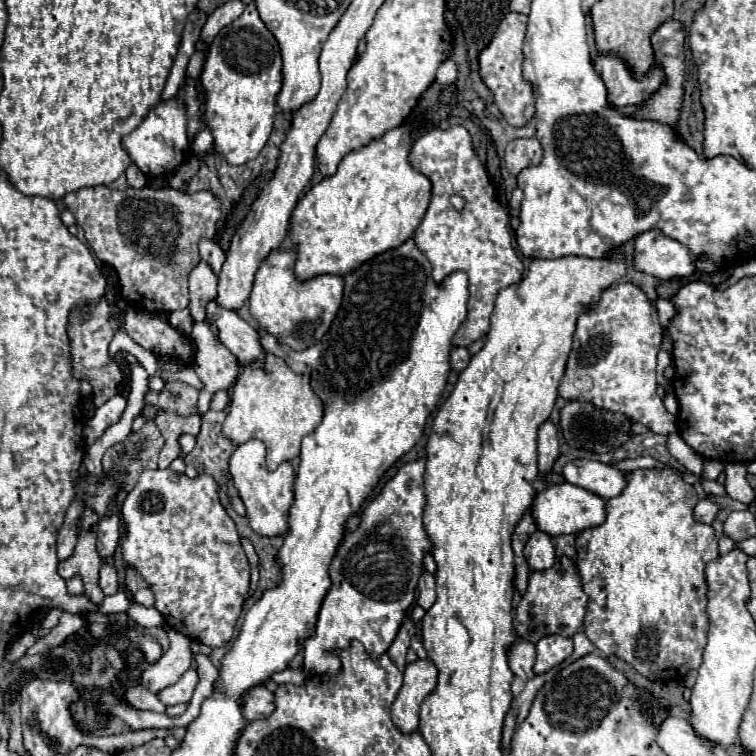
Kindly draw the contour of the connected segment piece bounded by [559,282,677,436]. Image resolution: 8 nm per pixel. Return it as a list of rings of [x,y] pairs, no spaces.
[[[629,282],[607,288],[601,300],[577,322],[573,350],[559,384],[559,396],[567,402],[593,402],[593,406],[601,410],[621,412],[631,422],[639,422],[655,434],[669,436],[677,432],[677,418],[665,410],[655,392],[661,332],[655,306],[645,292]]]

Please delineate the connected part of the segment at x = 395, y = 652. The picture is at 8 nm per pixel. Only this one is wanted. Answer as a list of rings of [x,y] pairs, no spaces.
[[[401,628],[399,630],[399,634],[397,634],[397,638],[393,640],[393,644],[389,646],[389,650],[387,650],[387,654],[391,656],[391,660],[397,664],[397,668],[399,670],[403,670],[405,668],[405,652],[407,652],[407,648],[409,648],[409,632],[405,630],[405,628]]]

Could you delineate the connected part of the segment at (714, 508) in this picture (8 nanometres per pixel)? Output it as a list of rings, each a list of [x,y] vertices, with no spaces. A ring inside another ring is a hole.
[[[703,498],[695,506],[695,520],[711,524],[715,520],[717,512],[719,512],[719,504],[715,500],[711,500],[711,498]]]

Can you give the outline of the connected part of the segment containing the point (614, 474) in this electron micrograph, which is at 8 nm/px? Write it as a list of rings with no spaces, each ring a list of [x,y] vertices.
[[[577,460],[577,464],[565,464],[563,478],[565,482],[585,488],[605,500],[619,496],[625,486],[625,472],[595,460]]]

